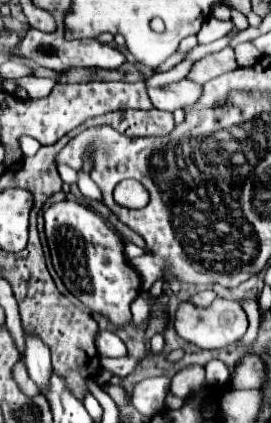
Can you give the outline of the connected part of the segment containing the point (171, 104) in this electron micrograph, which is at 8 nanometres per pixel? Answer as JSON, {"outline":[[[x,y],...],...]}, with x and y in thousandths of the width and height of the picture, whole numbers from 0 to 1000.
{"outline":[[[664,187],[605,206],[539,206],[539,215],[576,258],[649,262],[716,248],[745,225],[745,201],[723,201],[701,187]]]}

